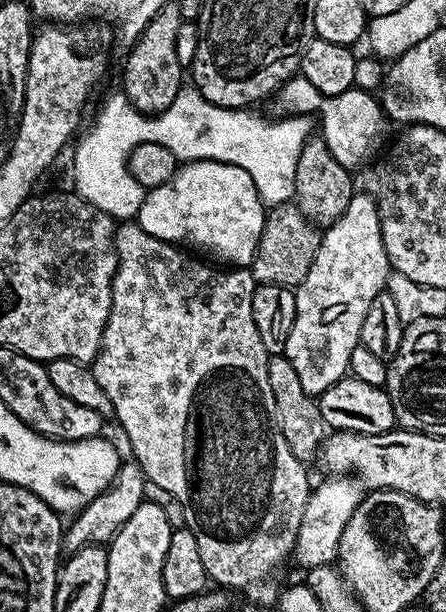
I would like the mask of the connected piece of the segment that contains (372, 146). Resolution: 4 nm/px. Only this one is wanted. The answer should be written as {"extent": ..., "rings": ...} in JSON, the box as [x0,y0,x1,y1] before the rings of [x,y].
{"extent":[318,87,390,171],"rings":[[[355,87],[340,95],[324,96],[320,103],[318,117],[325,122],[322,138],[332,152],[332,157],[345,169],[354,171],[363,162],[364,165],[369,164],[387,140],[390,123],[381,102],[373,97],[369,90]]]}

